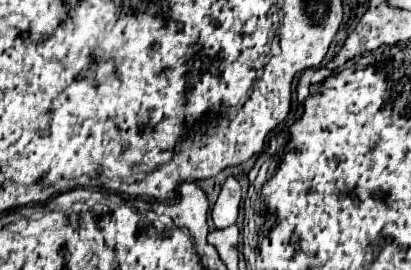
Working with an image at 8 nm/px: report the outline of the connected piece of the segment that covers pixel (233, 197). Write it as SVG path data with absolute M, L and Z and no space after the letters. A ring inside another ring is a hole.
M228 178L220 190L220 196L216 204L212 206L210 218L214 222L214 228L228 228L236 222L239 213L239 205L242 198L241 186L236 178Z

